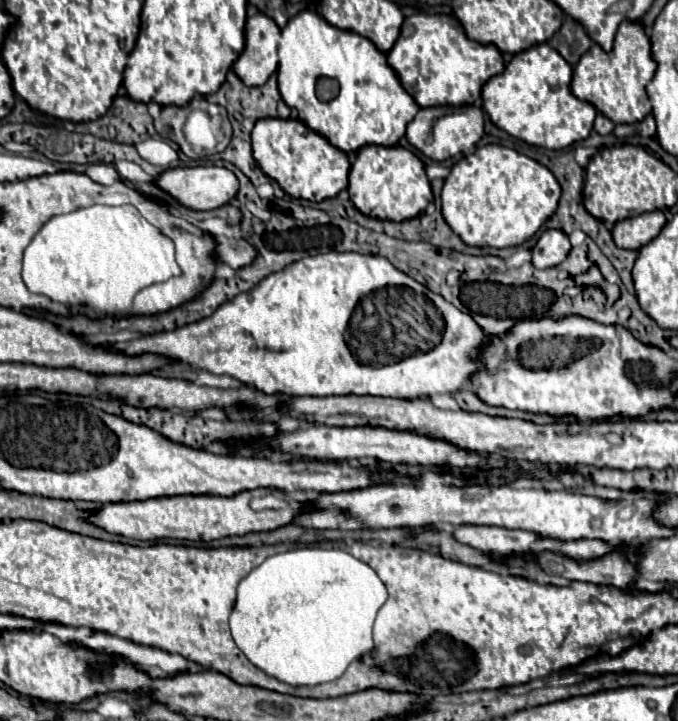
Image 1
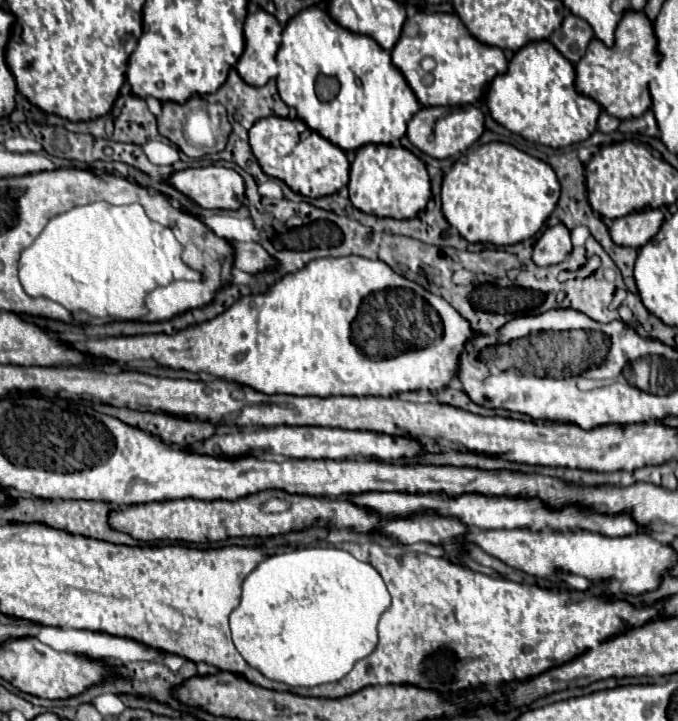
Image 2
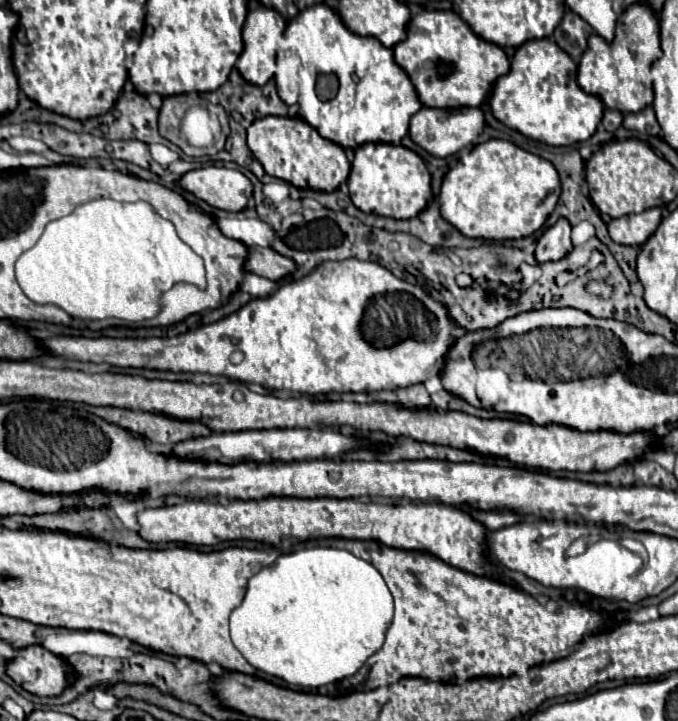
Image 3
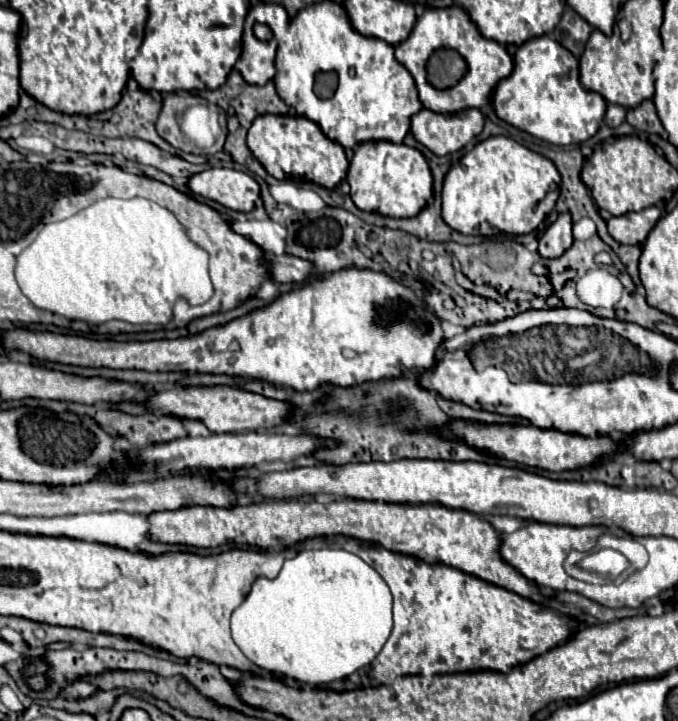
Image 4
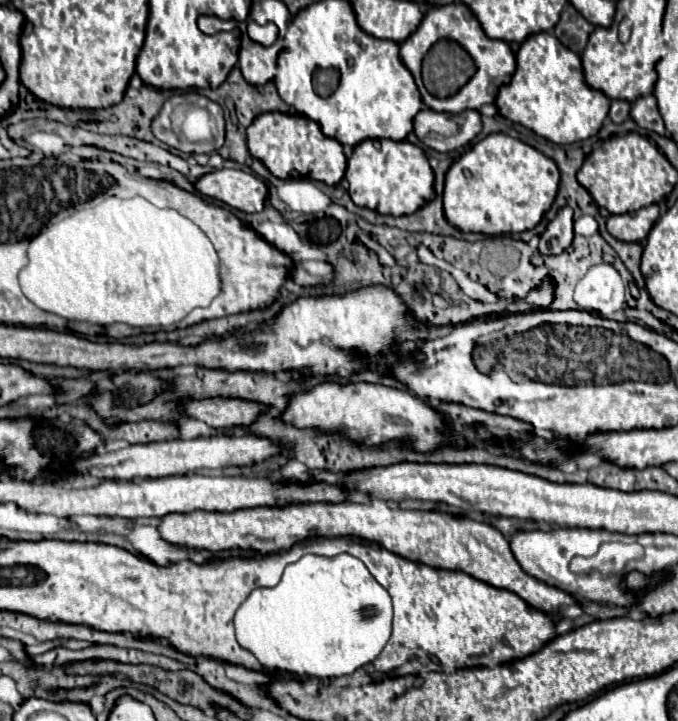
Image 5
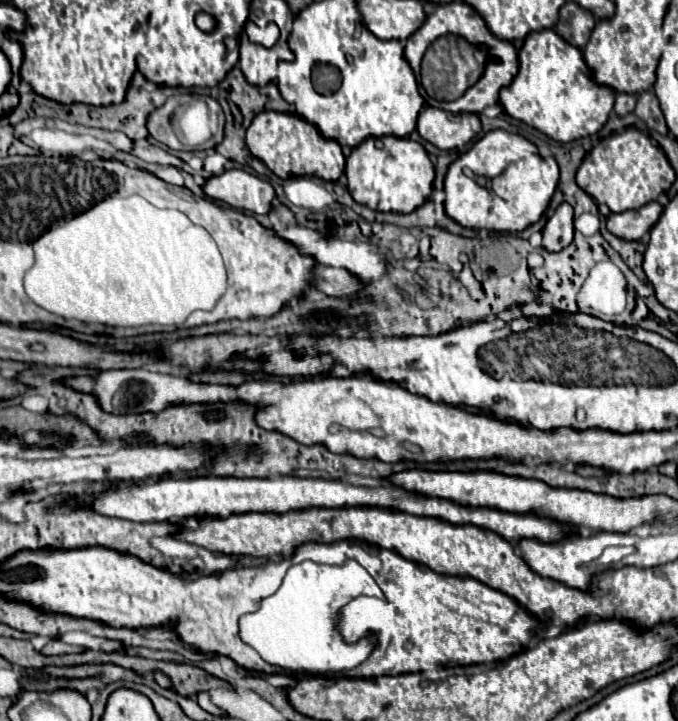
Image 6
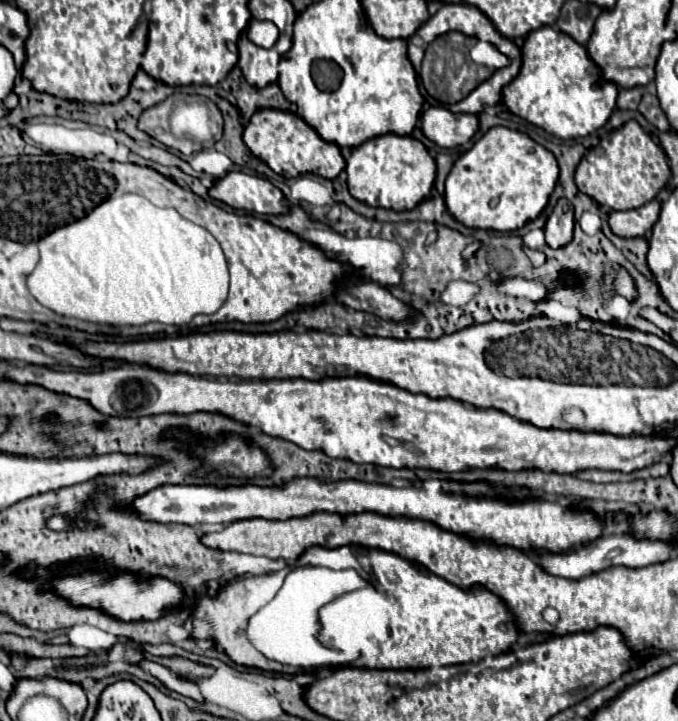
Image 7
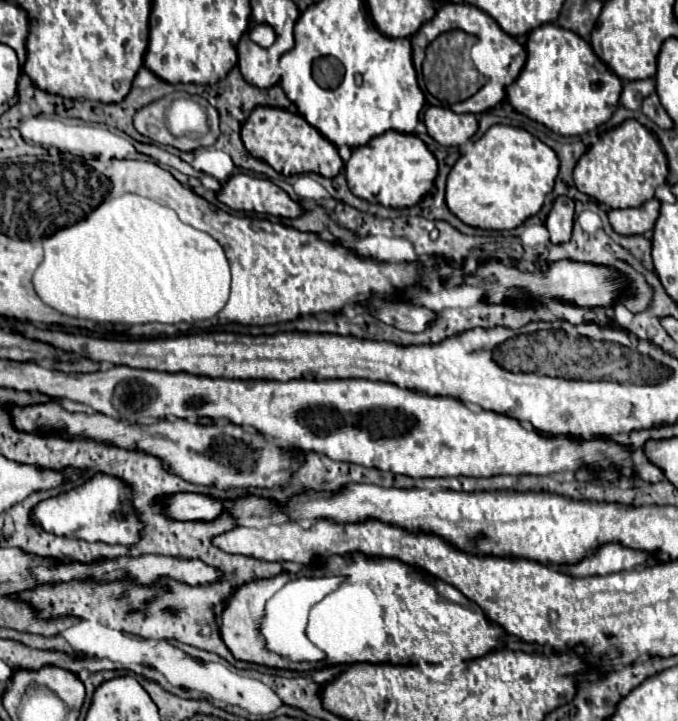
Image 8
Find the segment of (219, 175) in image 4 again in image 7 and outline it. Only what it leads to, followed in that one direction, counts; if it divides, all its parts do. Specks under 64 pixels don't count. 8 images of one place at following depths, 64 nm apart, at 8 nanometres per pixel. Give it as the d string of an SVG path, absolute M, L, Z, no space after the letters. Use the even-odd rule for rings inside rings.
M228 172L214 182L210 196L236 210L256 214L286 214L290 208L284 204L284 194L266 178L250 176L246 172Z

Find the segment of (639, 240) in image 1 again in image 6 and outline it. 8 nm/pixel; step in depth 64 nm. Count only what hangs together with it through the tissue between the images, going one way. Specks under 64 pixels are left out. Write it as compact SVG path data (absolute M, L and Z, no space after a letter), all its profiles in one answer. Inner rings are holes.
M650 202L638 210L626 210L608 216L608 230L624 240L642 240L644 234L656 224L662 214L662 206L658 202Z

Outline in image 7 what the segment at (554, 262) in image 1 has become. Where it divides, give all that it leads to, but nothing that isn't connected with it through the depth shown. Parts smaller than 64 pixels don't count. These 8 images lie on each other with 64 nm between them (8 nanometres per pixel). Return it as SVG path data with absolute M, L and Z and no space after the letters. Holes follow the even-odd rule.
M560 198L544 226L546 242L552 248L568 244L572 240L572 228L574 228L574 208L566 198Z

